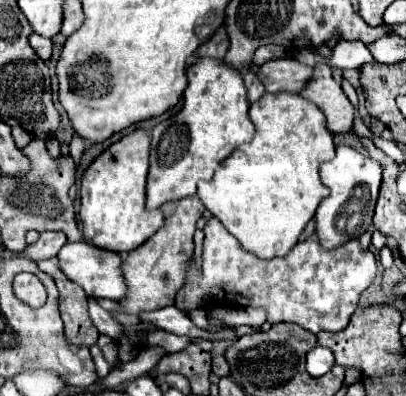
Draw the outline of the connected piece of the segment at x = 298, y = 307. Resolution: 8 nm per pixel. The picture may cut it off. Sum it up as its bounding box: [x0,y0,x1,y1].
[174,218,378,332]

